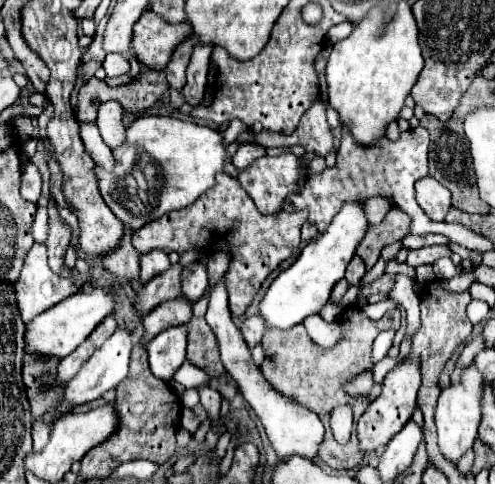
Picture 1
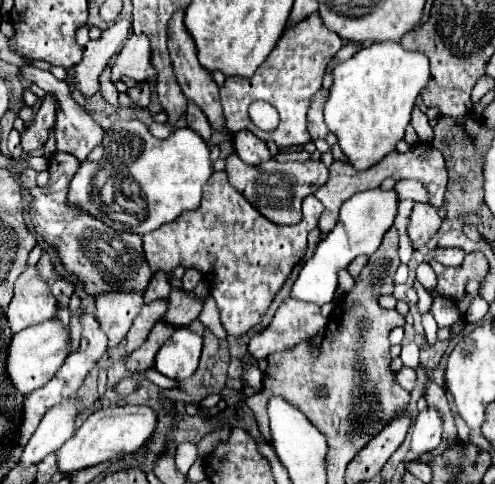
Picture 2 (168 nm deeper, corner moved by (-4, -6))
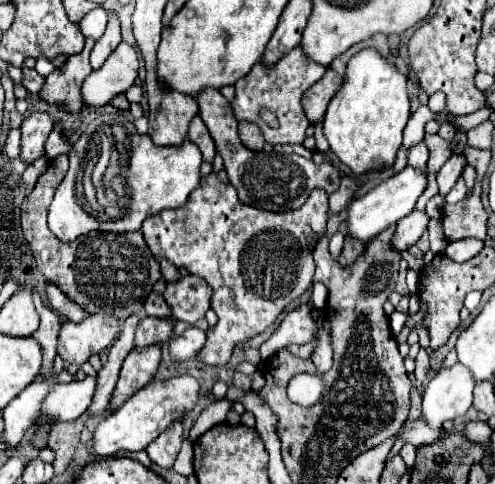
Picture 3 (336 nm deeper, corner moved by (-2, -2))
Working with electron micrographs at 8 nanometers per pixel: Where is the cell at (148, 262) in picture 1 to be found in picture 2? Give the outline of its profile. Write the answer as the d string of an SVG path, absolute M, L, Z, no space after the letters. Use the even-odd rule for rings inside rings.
M156 271L144 291L144 301L150 303L154 299L166 299L170 293L170 283L168 283L168 275L164 271Z

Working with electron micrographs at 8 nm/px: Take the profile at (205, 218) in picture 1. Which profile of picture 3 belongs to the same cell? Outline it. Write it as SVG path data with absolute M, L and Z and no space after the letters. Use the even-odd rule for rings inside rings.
M214 173L202 177L200 185L192 191L184 207L164 209L158 215L152 215L144 221L142 227L144 239L158 259L166 257L176 267L186 267L192 275L202 277L214 289L212 309L218 315L218 325L208 331L206 345L198 353L202 363L212 367L226 365L230 361L232 349L238 343L244 343L250 337L256 337L258 333L266 331L284 311L284 307L290 305L294 299L298 299L312 285L314 259L310 253L310 245L314 249L318 239L324 237L326 221L328 221L328 193L322 189L312 191L308 201L296 211L272 213L244 205L238 199L236 189L230 183L222 183Z

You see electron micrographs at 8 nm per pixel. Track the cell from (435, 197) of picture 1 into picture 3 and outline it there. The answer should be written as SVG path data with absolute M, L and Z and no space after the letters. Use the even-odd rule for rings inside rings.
M414 209L412 213L408 213L398 221L396 233L392 235L392 241L390 241L392 249L398 253L410 249L422 237L426 227L428 227L428 215L424 211Z

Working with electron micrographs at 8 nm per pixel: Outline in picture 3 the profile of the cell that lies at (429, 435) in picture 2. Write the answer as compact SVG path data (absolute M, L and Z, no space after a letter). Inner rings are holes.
M462 363L440 369L422 397L422 413L428 423L440 427L446 419L462 417L472 405L474 383L472 371Z

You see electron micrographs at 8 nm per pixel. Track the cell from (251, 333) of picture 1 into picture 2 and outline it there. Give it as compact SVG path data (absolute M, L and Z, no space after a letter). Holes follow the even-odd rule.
M286 299L274 319L270 321L270 325L258 333L252 335L250 343L248 343L248 353L254 357L254 359L264 359L268 357L270 353L274 351L284 351L284 349L290 349L294 347L296 343L300 341L306 341L306 339L312 339L316 333L322 333L326 329L326 323L328 319L320 313L320 307L318 305L312 305L312 303L298 303L294 299Z

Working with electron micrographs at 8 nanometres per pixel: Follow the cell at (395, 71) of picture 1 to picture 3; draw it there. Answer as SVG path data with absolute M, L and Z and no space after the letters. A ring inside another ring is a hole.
M372 49L352 57L342 89L328 105L324 135L330 151L354 175L390 169L402 145L402 131L410 119L410 101L406 95L406 77L390 61Z

